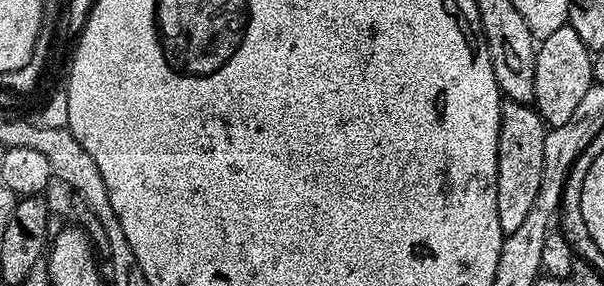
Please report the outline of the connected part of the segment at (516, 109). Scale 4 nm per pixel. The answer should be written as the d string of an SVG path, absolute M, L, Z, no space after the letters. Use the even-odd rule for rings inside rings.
M512 102L502 103L501 129L497 143L497 205L502 233L519 230L519 226L527 218L527 210L531 210L531 202L535 202L535 194L539 194L539 182L543 178L543 138L546 131L546 123L541 119L540 113L532 107Z

